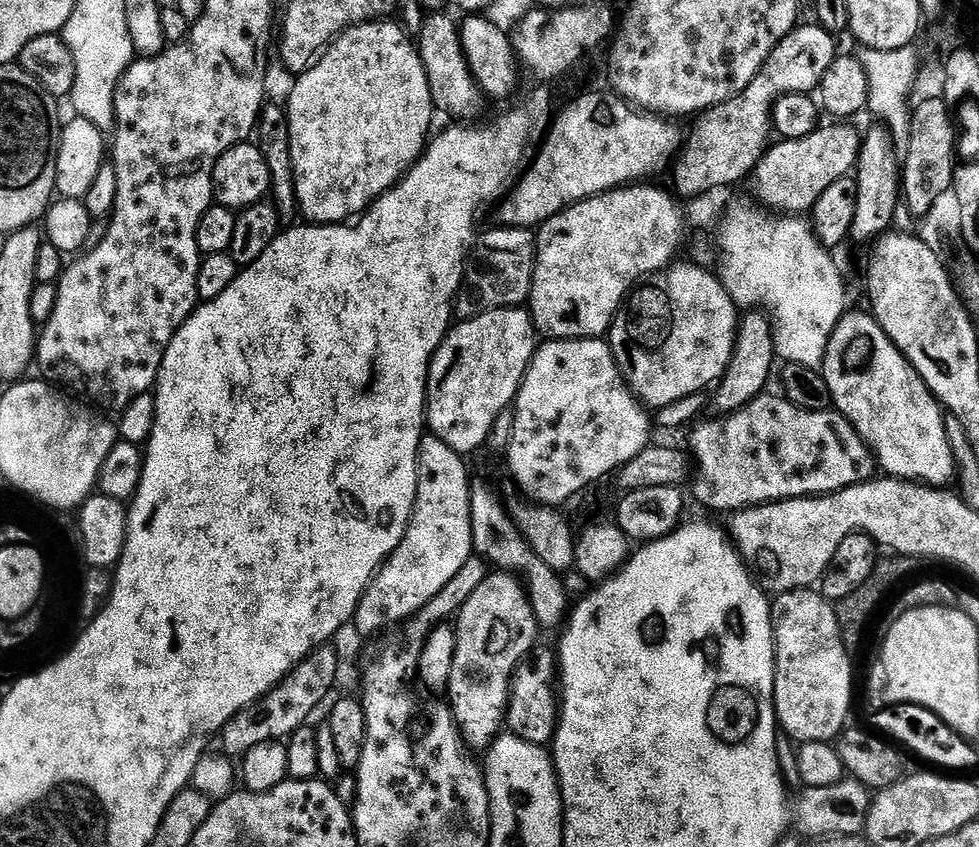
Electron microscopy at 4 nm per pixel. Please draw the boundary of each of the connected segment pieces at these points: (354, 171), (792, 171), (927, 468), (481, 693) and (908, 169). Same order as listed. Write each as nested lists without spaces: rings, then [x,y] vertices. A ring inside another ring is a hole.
[[[369,22],[367,24],[358,24],[355,28],[349,28],[347,32],[342,33],[339,38],[332,41],[330,47],[317,59],[316,63],[306,72],[299,73],[295,77],[296,84],[293,86],[290,96],[288,98],[288,104],[286,103],[286,111],[288,114],[288,129],[290,130],[290,148],[291,158],[294,159],[294,178],[296,179],[296,203],[298,205],[298,212],[301,217],[305,216],[305,221],[308,224],[342,224],[351,221],[353,218],[359,217],[361,214],[368,211],[371,208],[372,203],[375,202],[379,196],[383,196],[389,188],[395,188],[398,181],[407,173],[408,169],[420,159],[425,147],[426,141],[429,139],[432,128],[432,114],[434,115],[434,107],[432,104],[430,86],[427,85],[426,70],[423,68],[422,58],[417,52],[417,45],[414,43],[413,37],[409,36],[403,27],[396,22]]]
[[[832,122],[829,128],[824,127],[817,127],[810,137],[812,156],[816,159],[816,164],[808,164],[804,168],[805,141],[781,139],[776,142],[780,144],[773,143],[765,151],[764,157],[756,165],[754,169],[756,188],[770,207],[777,208],[772,209],[777,213],[811,213],[822,192],[857,167],[857,161],[860,159],[861,133],[856,133],[848,122]]]
[[[845,311],[828,340],[824,355],[828,363],[823,365],[822,375],[831,403],[866,441],[881,473],[943,489],[958,476],[958,457],[948,440],[949,428],[944,425],[945,409],[940,407],[939,400],[933,396],[926,382],[922,382],[918,370],[914,370],[898,346],[890,342],[876,317],[864,312]],[[847,328],[849,332],[844,344],[848,348],[856,348],[860,356],[845,364],[831,364]]]
[[[512,574],[485,575],[478,590],[460,607],[454,627],[456,649],[446,685],[446,700],[461,736],[473,749],[484,750],[505,727],[512,676],[516,667],[537,647],[536,635],[541,635],[542,629],[523,583]]]
[[[924,100],[916,104],[912,113],[912,137],[909,160],[902,166],[902,204],[916,218],[922,218],[943,191],[954,188],[958,167],[956,156],[956,128],[952,125],[950,105],[947,100]]]

